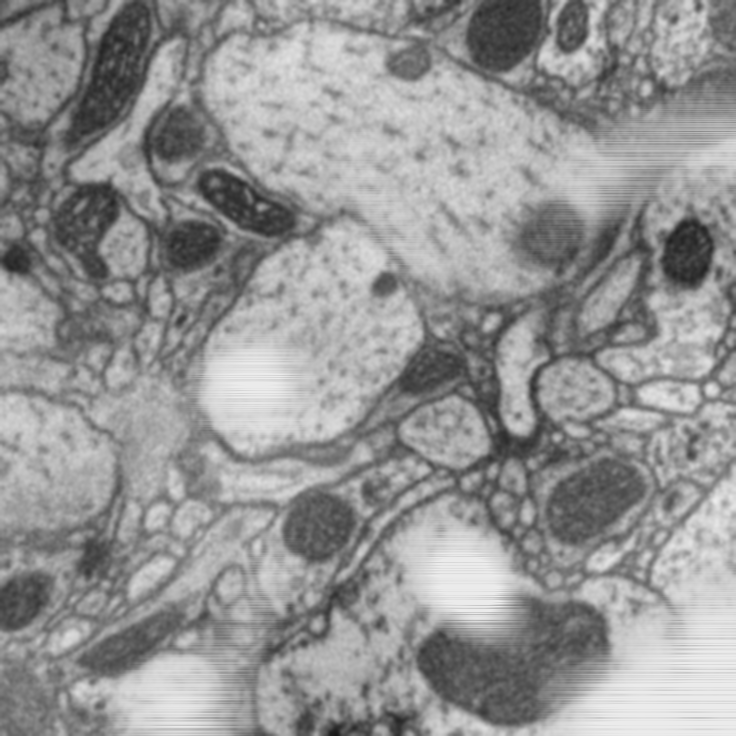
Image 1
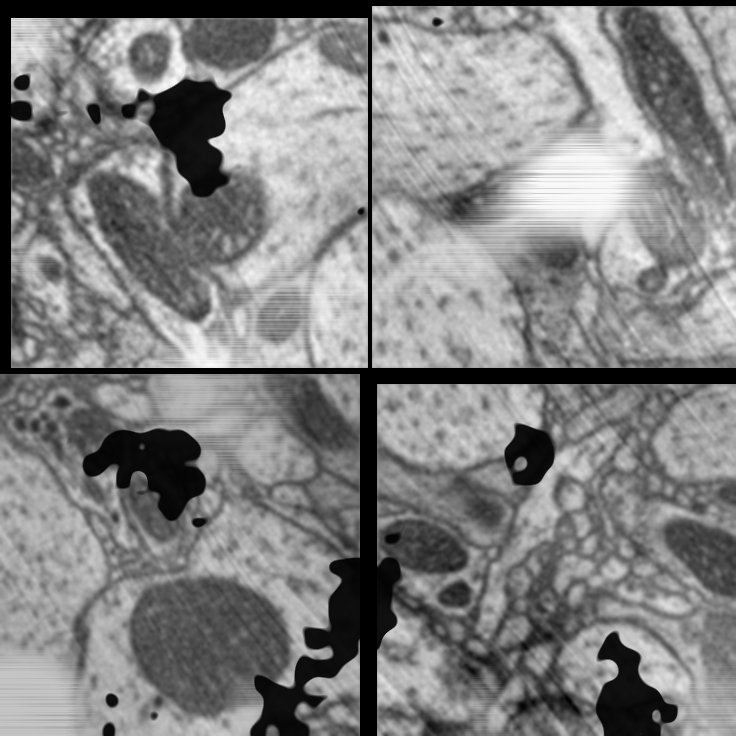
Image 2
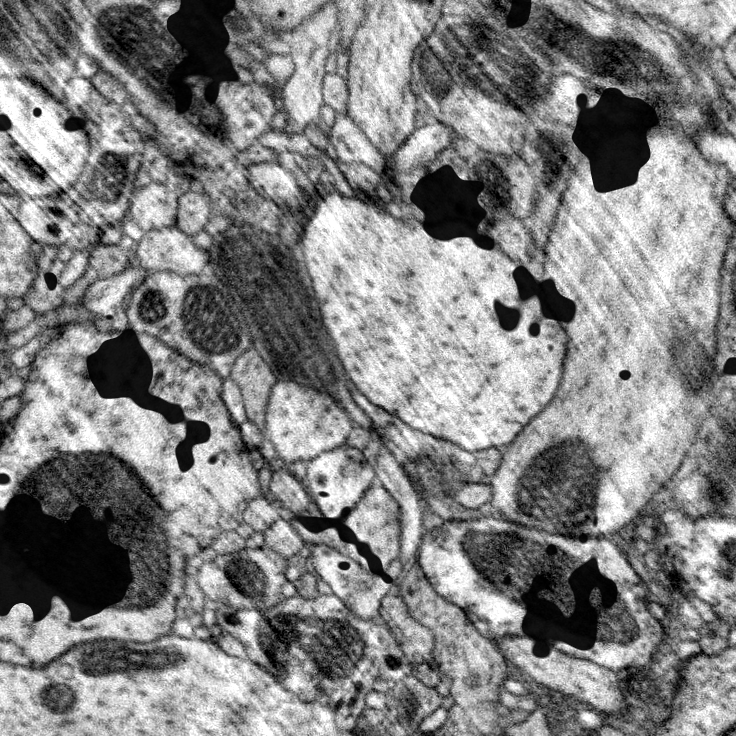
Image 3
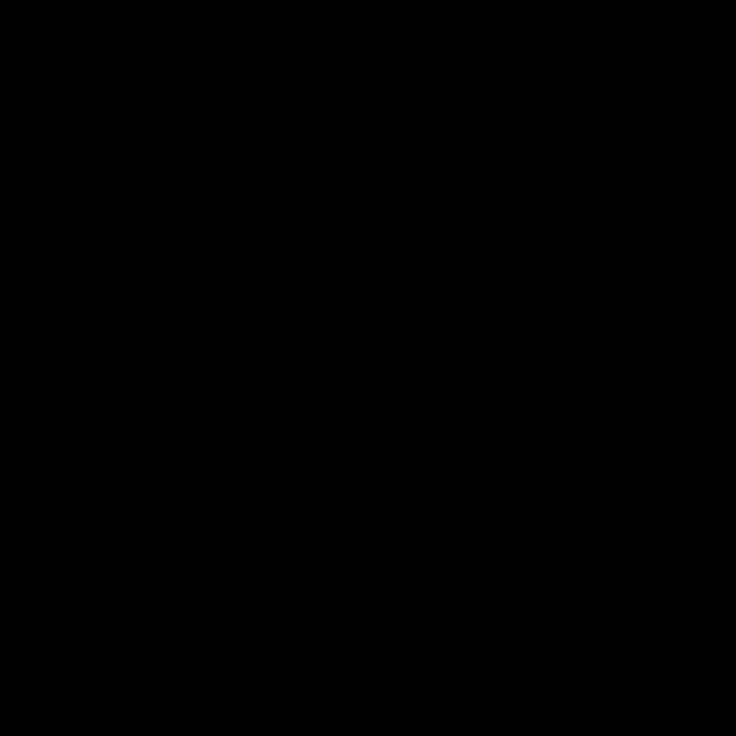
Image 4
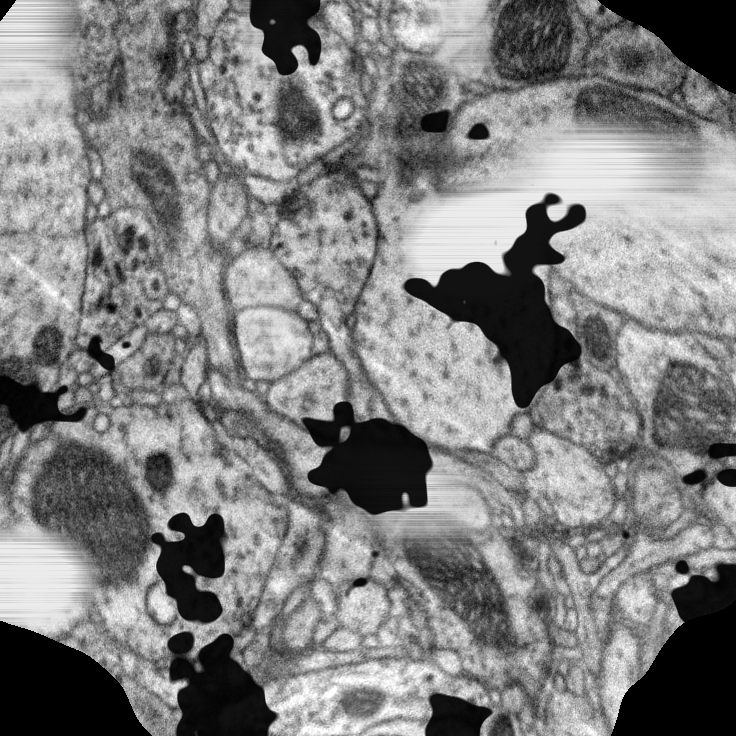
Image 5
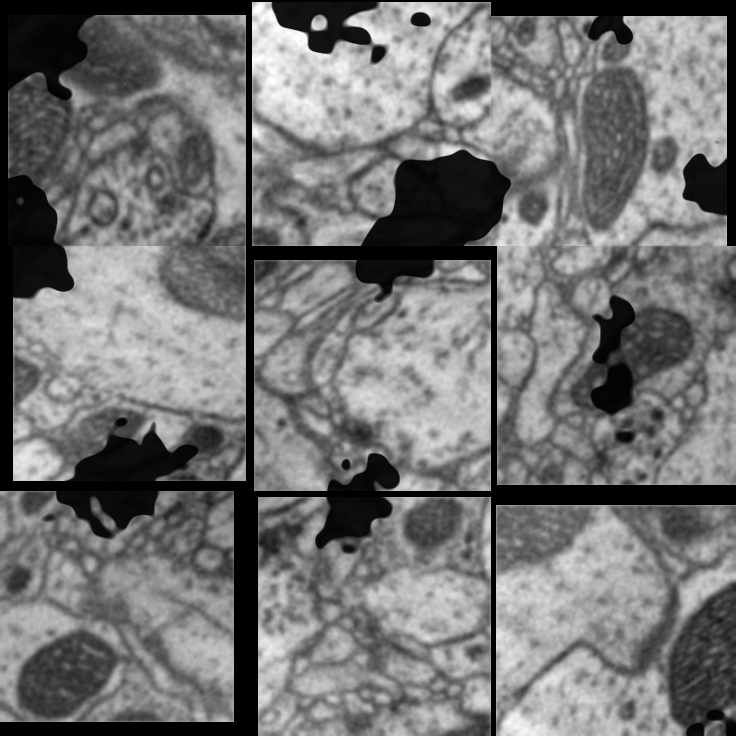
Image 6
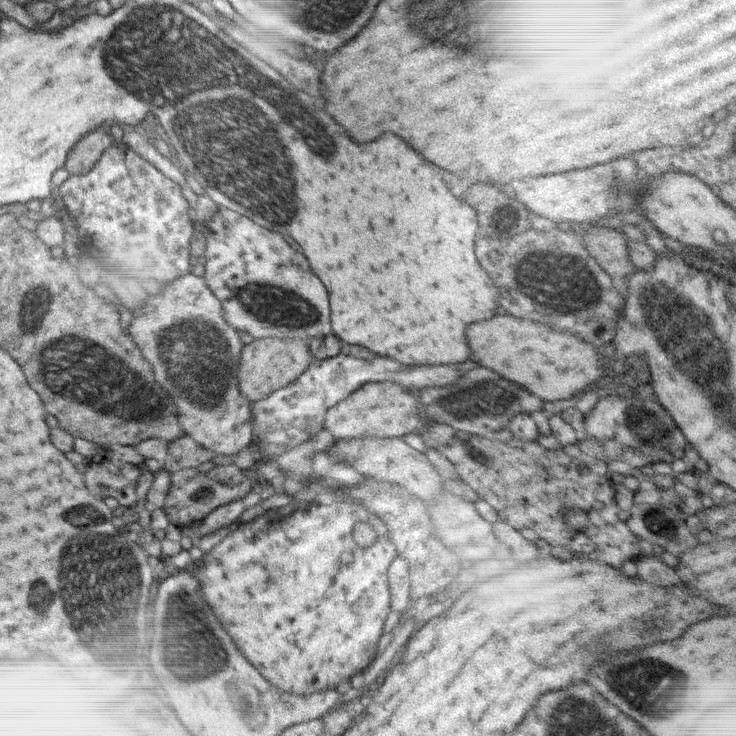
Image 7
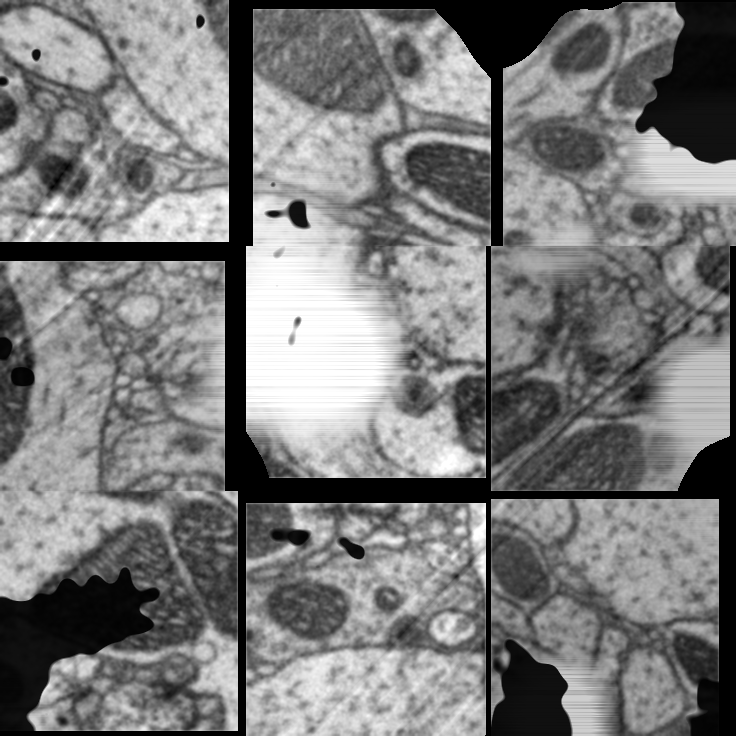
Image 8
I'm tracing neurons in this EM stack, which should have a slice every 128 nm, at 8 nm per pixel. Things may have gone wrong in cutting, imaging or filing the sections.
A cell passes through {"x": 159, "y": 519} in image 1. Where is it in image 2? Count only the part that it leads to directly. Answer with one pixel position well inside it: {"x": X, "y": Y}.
{"x": 571, "y": 498}

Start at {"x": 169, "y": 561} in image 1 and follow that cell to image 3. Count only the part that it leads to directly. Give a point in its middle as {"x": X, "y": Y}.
{"x": 154, "y": 209}

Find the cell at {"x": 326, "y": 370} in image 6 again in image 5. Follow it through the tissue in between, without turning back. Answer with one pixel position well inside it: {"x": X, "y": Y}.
{"x": 293, "y": 563}

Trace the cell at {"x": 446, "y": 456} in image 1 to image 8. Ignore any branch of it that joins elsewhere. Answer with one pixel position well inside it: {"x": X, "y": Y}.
{"x": 566, "y": 628}

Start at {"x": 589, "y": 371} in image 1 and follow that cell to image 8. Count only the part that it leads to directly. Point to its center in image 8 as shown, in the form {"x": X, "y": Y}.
{"x": 651, "y": 700}

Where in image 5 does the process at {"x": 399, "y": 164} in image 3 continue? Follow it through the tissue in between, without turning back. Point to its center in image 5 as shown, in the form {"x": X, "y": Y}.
{"x": 516, "y": 454}

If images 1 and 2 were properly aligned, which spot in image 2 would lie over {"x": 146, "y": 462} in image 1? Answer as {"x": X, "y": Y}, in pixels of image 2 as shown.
{"x": 603, "y": 461}

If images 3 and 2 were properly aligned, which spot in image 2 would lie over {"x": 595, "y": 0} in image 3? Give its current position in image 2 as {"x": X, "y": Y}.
{"x": 733, "y": 111}

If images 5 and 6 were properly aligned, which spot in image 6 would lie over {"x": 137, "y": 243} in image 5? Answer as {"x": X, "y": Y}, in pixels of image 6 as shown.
{"x": 640, "y": 397}

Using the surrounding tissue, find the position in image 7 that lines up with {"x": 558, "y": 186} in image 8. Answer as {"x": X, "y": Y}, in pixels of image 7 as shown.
{"x": 716, "y": 549}

